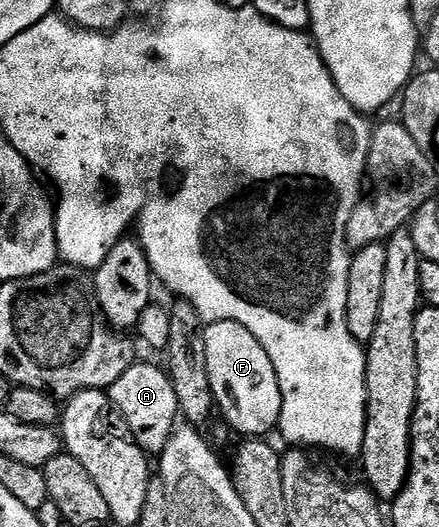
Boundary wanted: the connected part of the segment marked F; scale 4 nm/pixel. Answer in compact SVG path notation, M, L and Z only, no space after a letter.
M235 321L211 323L205 327L207 373L211 377L213 401L219 415L241 437L265 437L281 422L281 390L271 357L243 325Z

